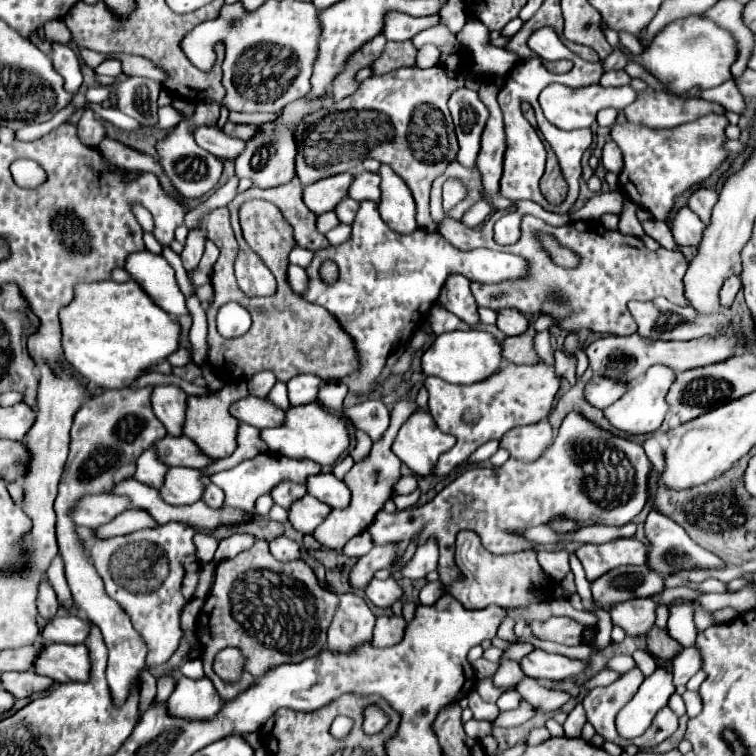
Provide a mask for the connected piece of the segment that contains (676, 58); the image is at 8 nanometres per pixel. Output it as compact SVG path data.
M698 15L686 17L686 19L676 19L670 25L666 25L652 41L650 49L646 49L640 57L624 57L622 51L614 49L608 59L604 59L604 69L624 69L626 61L634 59L640 65L644 65L656 79L666 83L666 87L672 93L684 93L692 89L694 85L702 89L718 87L724 81L732 77L730 65L736 59L736 41L732 35L724 29L720 29L716 23L708 19L700 19Z

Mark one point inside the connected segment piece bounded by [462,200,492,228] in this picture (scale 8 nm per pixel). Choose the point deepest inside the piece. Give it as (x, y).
(475, 215)

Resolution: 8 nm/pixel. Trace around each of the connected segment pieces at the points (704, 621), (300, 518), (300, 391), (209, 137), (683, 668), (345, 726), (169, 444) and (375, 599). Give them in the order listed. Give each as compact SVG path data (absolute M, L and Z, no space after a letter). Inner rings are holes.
M696 607L696 613L694 613L694 621L696 621L696 627L698 627L698 631L704 631L706 627L714 625L714 621L712 621L710 613L708 613L708 611L704 611L704 609L700 609L700 607Z
M304 495L302 499L294 501L290 511L288 511L288 521L292 527L304 535L312 533L330 513L330 507L322 501L318 501L312 495Z
M296 375L294 379L286 381L290 405L304 405L304 403L314 401L320 381L322 379L318 379L314 375Z
M200 127L196 129L194 137L202 149L206 149L218 159L234 161L246 149L246 141L238 137L230 137L222 129L216 129L216 127Z
M686 647L680 651L680 655L672 661L674 665L674 685L686 685L688 679L702 669L702 655L698 653L698 647Z
M336 717L334 719L334 723L330 725L330 733L334 735L334 737L338 737L338 739L342 739L342 737L346 737L348 733L352 731L352 719L348 719L348 717Z
M166 435L158 443L154 443L154 449L158 451L158 459L162 459L168 467L172 465L182 465L182 467L194 467L194 469L204 469L198 465L210 465L212 461L200 453L196 443L192 443L188 437L174 437Z
M394 577L386 579L386 581L378 581L378 579L372 579L368 585L366 585L366 597L376 605L376 607L390 607L394 601L398 601L402 595L400 587L396 585Z

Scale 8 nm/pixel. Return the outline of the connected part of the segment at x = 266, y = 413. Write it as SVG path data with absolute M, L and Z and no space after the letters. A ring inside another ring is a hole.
M248 395L246 399L240 399L230 407L230 413L244 423L250 423L252 427L266 429L266 427L278 427L284 421L284 411L278 409L272 401L260 399L254 395Z

